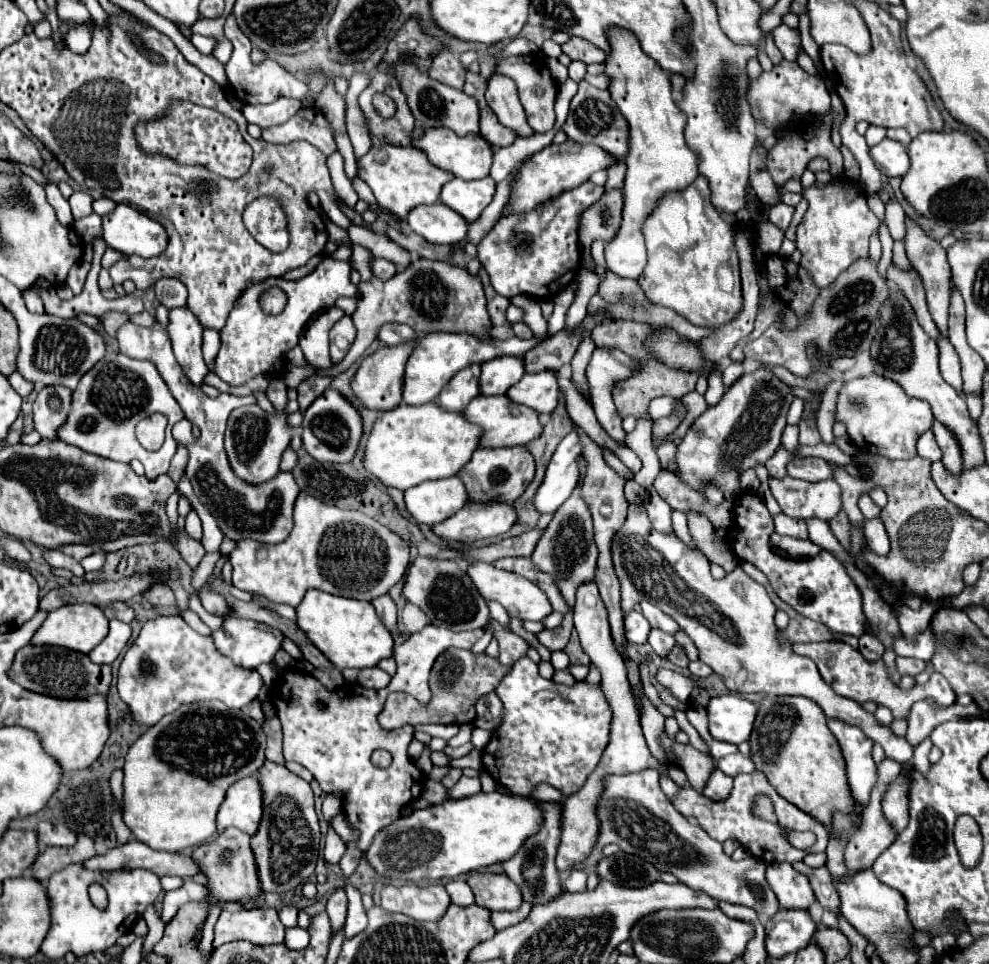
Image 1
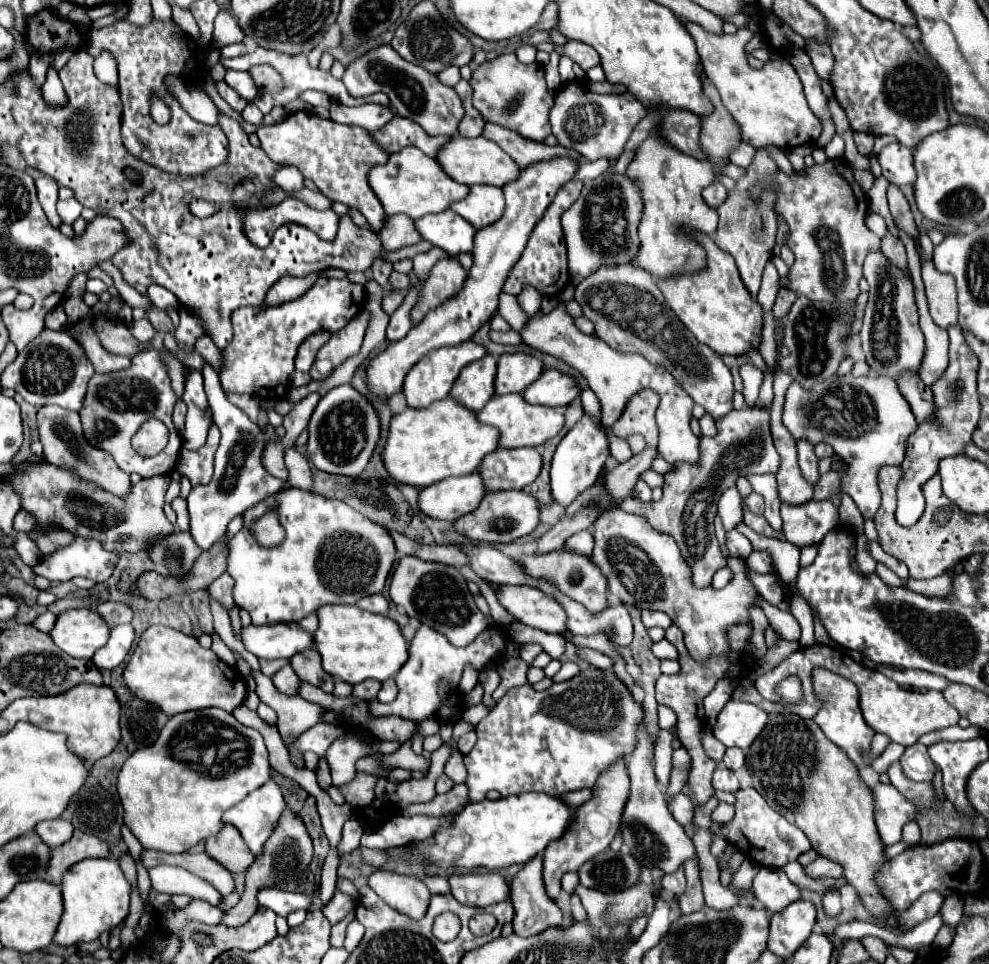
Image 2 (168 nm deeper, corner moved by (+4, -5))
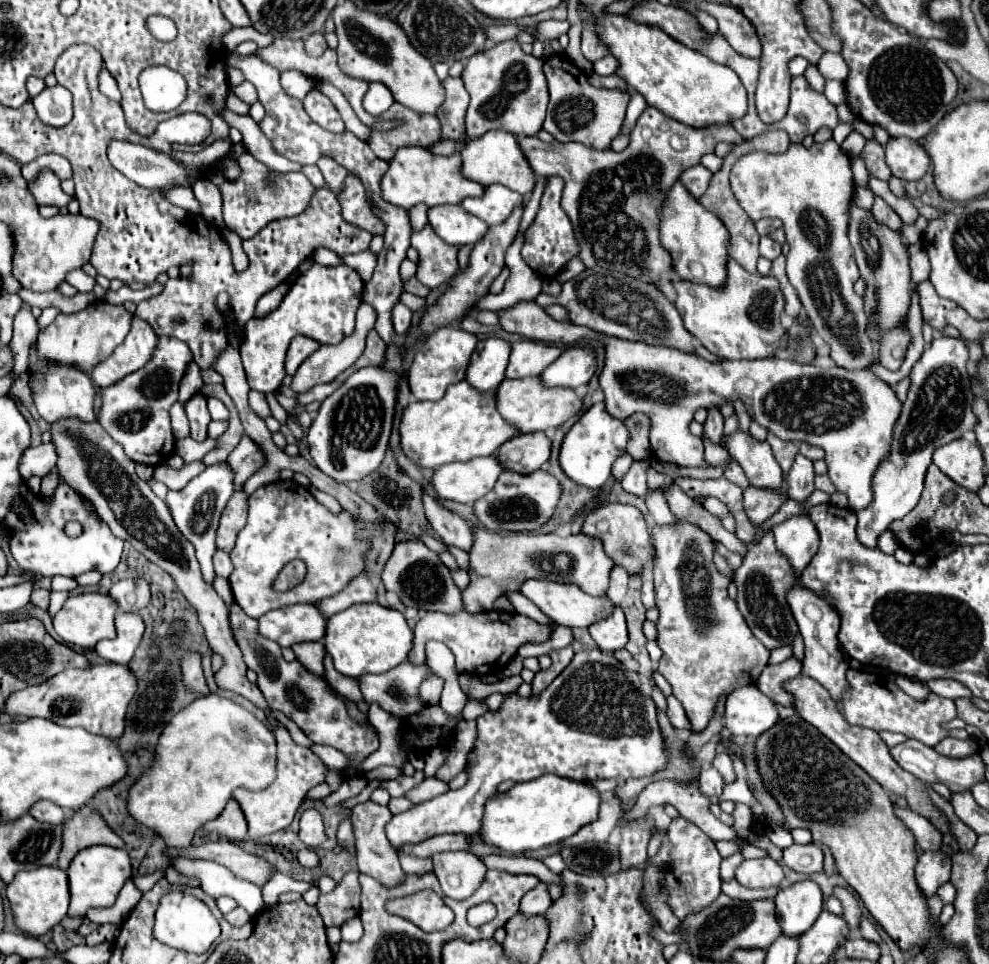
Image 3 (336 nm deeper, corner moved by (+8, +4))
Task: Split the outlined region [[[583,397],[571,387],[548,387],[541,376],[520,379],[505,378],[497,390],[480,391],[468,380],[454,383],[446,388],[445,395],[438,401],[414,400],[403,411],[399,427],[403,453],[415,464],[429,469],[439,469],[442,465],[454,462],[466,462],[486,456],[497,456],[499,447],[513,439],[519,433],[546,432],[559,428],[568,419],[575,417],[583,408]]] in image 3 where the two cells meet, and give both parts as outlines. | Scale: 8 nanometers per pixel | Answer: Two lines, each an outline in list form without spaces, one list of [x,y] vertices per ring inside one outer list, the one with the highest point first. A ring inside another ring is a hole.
[[[541,376],[520,379],[505,378],[496,390],[496,408],[502,418],[513,423],[519,433],[546,432],[559,428],[583,408],[583,397],[571,387],[548,387]]]
[[[468,380],[448,386],[438,401],[410,402],[401,419],[399,433],[403,453],[420,467],[433,470],[447,463],[497,456],[499,447],[519,434],[518,428],[499,414],[496,390],[480,391]]]

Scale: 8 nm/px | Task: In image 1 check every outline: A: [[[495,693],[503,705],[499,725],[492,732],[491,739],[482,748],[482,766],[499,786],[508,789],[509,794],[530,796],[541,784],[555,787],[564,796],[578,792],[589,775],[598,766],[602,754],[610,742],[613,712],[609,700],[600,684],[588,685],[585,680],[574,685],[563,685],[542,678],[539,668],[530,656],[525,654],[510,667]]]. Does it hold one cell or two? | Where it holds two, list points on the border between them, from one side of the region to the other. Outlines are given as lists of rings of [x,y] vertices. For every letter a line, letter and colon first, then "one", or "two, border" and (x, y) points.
A: one

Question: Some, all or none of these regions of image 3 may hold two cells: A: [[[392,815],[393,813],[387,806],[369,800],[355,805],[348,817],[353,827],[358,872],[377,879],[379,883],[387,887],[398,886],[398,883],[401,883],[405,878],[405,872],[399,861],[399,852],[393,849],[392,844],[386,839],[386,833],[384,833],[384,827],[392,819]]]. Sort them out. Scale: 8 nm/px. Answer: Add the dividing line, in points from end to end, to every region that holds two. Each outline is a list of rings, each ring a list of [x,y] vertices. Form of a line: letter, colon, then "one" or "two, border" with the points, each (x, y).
A: one

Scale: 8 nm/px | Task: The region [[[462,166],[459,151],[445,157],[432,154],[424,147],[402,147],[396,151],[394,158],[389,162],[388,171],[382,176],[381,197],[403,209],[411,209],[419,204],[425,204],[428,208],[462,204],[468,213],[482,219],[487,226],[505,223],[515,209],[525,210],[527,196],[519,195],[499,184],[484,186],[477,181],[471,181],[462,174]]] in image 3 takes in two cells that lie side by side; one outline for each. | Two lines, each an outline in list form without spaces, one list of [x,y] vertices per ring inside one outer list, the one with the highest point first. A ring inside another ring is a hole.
[[[402,147],[396,151],[394,158],[389,162],[388,171],[382,176],[381,197],[403,209],[411,209],[419,204],[425,204],[428,208],[461,204],[467,197],[482,197],[485,186],[467,179],[462,174],[462,166],[459,151],[445,157],[432,154],[424,147]]]
[[[494,184],[485,186],[482,197],[467,197],[461,204],[468,213],[486,222],[487,226],[497,226],[505,223],[515,209],[525,210],[526,203],[527,196]]]

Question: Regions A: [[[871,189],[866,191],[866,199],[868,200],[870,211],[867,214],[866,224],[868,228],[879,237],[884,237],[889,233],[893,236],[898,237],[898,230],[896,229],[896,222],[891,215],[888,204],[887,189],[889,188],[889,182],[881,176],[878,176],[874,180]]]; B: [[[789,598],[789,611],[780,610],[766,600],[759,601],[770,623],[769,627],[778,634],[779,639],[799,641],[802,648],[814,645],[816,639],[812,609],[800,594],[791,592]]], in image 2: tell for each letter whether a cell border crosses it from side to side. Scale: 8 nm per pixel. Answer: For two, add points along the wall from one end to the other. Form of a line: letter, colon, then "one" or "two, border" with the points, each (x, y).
A: two, border (870, 210), (875, 211), (883, 218), (889, 232)
B: two, border (790, 611), (800, 627), (798, 640)

